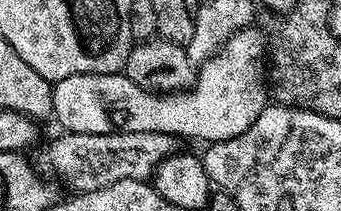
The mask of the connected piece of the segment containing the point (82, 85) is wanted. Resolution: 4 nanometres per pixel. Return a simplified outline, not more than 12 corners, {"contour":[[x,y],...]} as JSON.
{"contour":[[236,31],[188,91],[121,73],[53,82],[67,133],[244,135],[268,104],[268,41]]}

